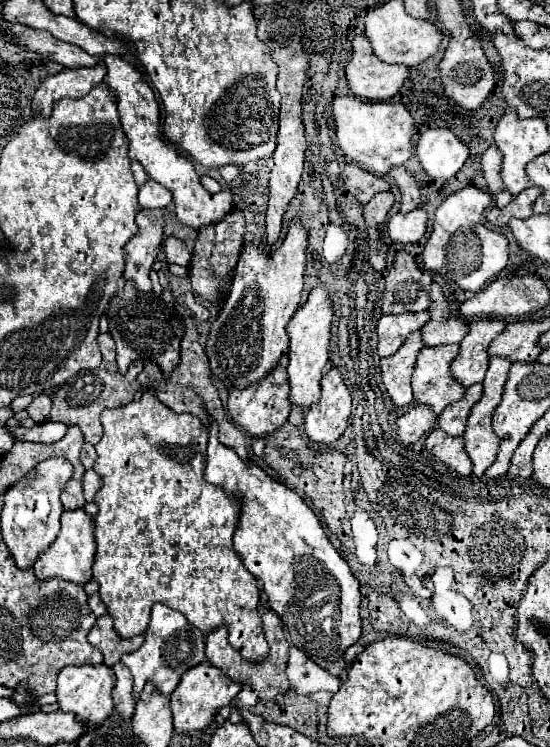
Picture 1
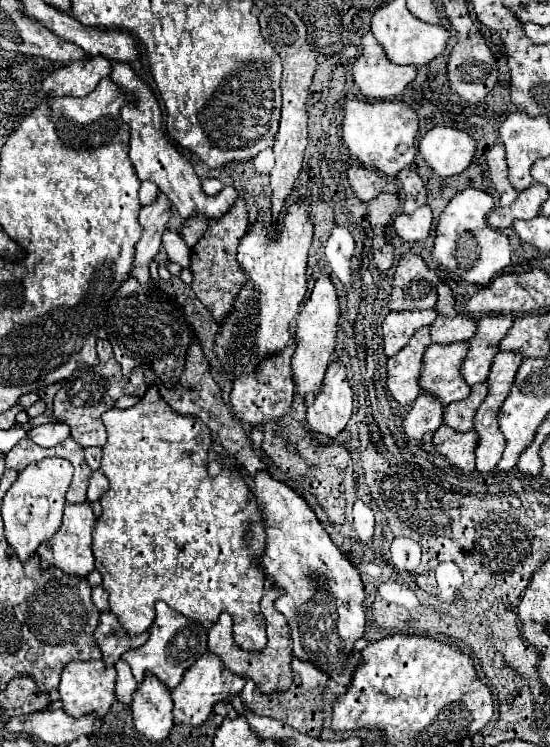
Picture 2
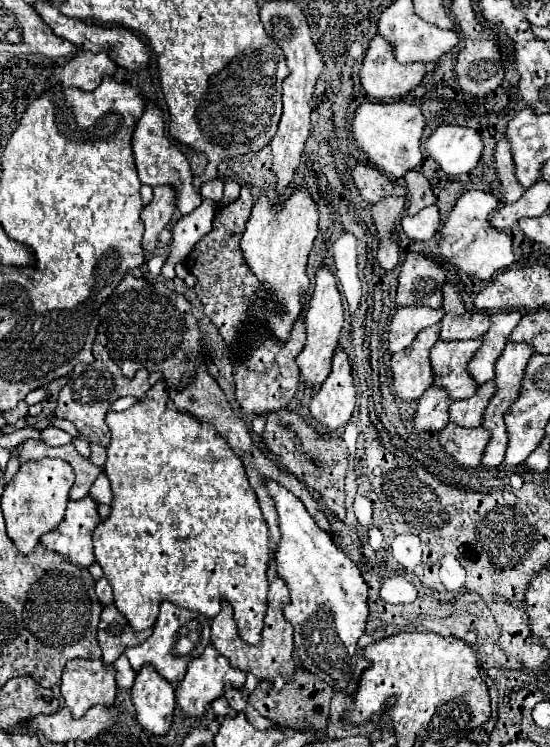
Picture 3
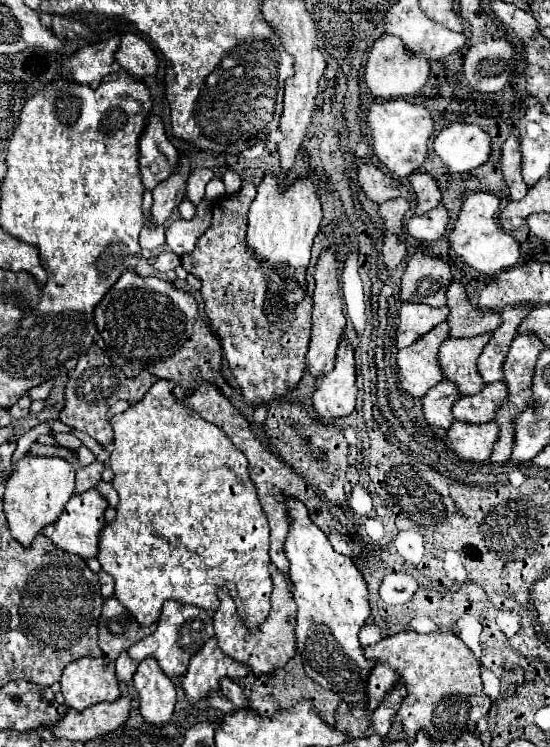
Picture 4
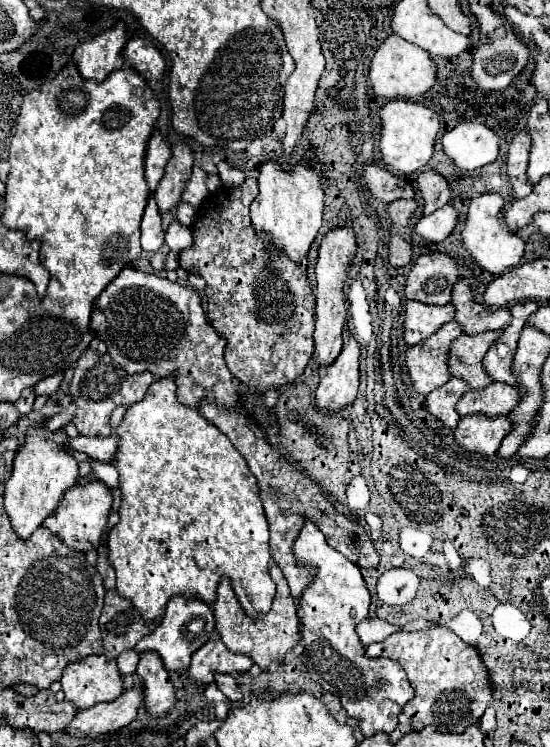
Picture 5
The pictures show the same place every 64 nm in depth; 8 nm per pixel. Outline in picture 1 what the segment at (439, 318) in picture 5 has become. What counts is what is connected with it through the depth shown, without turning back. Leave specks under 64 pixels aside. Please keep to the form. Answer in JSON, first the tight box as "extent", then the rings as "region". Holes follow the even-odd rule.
{"extent":[376,312,428,356],"region":[[[416,312],[416,314],[396,314],[396,316],[382,316],[376,326],[376,336],[378,336],[378,356],[392,356],[406,336],[428,320],[428,312]]]}

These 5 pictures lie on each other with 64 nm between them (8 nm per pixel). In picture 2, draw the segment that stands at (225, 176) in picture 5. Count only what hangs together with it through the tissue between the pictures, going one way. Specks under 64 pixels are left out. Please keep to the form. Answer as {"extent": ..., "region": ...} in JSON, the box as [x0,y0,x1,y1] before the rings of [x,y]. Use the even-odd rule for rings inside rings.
{"extent":[110,60,238,220],"region":[[[112,60],[112,72],[110,78],[114,78],[114,84],[120,86],[128,98],[128,102],[122,106],[120,114],[122,120],[130,126],[130,160],[140,176],[140,180],[152,180],[154,184],[160,186],[160,190],[168,196],[168,200],[176,206],[176,210],[180,212],[180,216],[184,220],[202,214],[208,220],[216,220],[222,218],[222,214],[228,212],[228,208],[236,202],[238,194],[232,186],[224,186],[222,192],[218,192],[216,196],[208,196],[202,186],[200,186],[200,178],[194,172],[192,164],[180,154],[176,152],[176,148],[164,138],[162,134],[162,112],[158,106],[158,100],[154,98],[152,90],[134,74],[134,70],[130,68],[128,62],[116,62]]]}

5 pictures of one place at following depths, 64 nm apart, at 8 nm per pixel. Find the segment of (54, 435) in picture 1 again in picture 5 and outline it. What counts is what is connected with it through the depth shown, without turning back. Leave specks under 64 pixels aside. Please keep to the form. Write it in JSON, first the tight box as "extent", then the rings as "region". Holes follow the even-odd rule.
{"extent":[68,434,116,462],"region":[[[112,434],[108,438],[76,436],[76,438],[68,438],[68,446],[78,452],[84,452],[100,462],[110,462],[116,452],[116,434]]]}

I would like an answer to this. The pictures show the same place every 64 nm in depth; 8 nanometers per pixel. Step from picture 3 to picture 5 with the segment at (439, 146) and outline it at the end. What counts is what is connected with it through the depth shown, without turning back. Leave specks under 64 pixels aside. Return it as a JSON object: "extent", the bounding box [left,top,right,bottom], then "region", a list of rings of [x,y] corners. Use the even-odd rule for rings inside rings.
{"extent":[440,122,498,170],"region":[[[462,122],[444,134],[440,144],[458,170],[482,168],[498,156],[498,136],[484,124]]]}

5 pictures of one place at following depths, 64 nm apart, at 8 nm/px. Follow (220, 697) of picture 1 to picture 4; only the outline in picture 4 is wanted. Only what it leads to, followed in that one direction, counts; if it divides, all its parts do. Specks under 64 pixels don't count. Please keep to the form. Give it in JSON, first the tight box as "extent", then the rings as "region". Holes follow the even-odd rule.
{"extent":[182,638,250,704],"region":[[[210,638],[206,646],[190,660],[188,672],[182,680],[182,690],[190,704],[198,704],[208,694],[220,690],[222,678],[230,678],[238,682],[248,672],[250,668],[242,666],[240,662],[230,660],[230,656],[226,656],[218,648],[216,638]]]}

